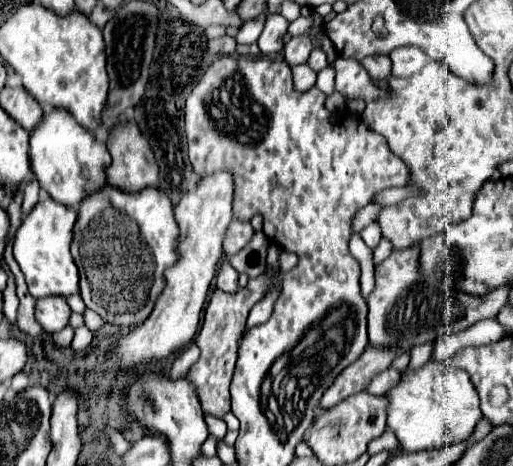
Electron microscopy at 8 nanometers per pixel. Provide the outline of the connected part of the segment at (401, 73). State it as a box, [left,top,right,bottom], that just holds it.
[390,46,428,78]

